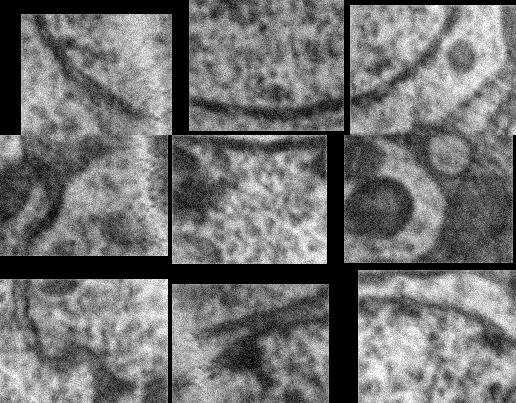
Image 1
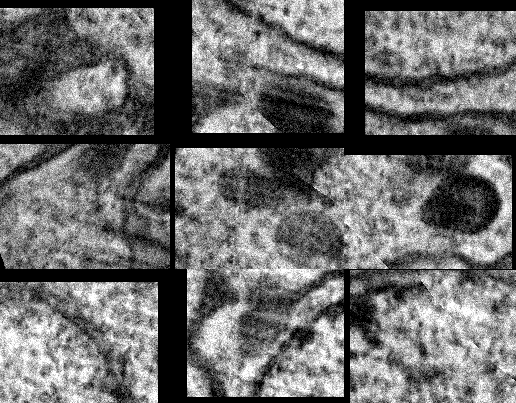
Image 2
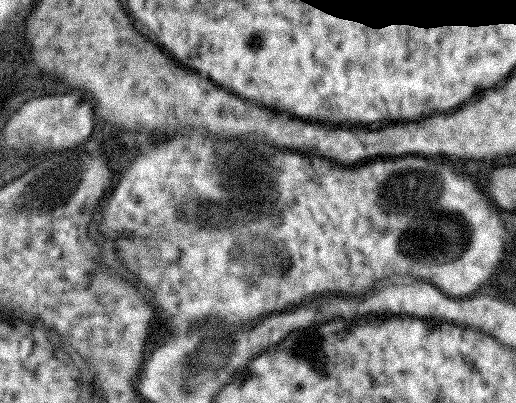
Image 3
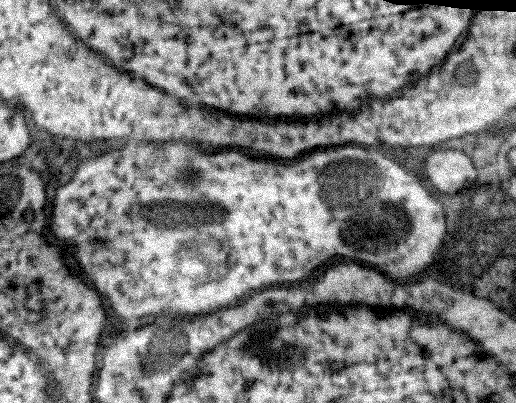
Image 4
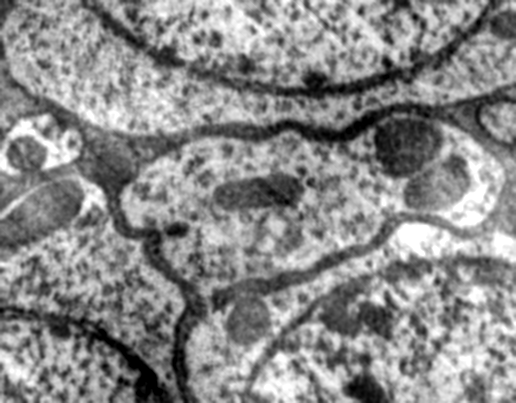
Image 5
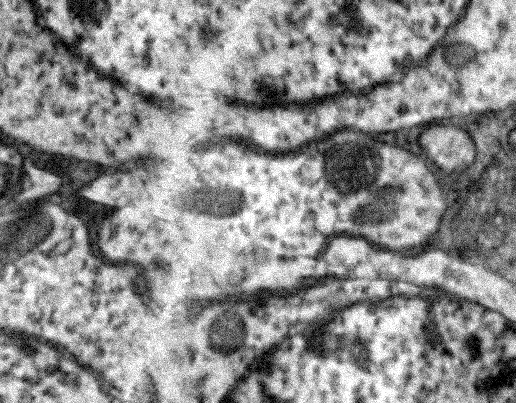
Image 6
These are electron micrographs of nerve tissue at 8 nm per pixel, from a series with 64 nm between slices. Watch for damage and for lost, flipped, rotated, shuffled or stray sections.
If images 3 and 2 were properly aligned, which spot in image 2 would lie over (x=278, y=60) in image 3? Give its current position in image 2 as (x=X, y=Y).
(x=330, y=3)

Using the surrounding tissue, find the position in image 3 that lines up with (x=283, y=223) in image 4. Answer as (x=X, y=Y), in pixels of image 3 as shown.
(x=339, y=231)

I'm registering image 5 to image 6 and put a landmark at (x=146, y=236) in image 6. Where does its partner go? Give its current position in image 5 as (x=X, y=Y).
(x=169, y=203)

